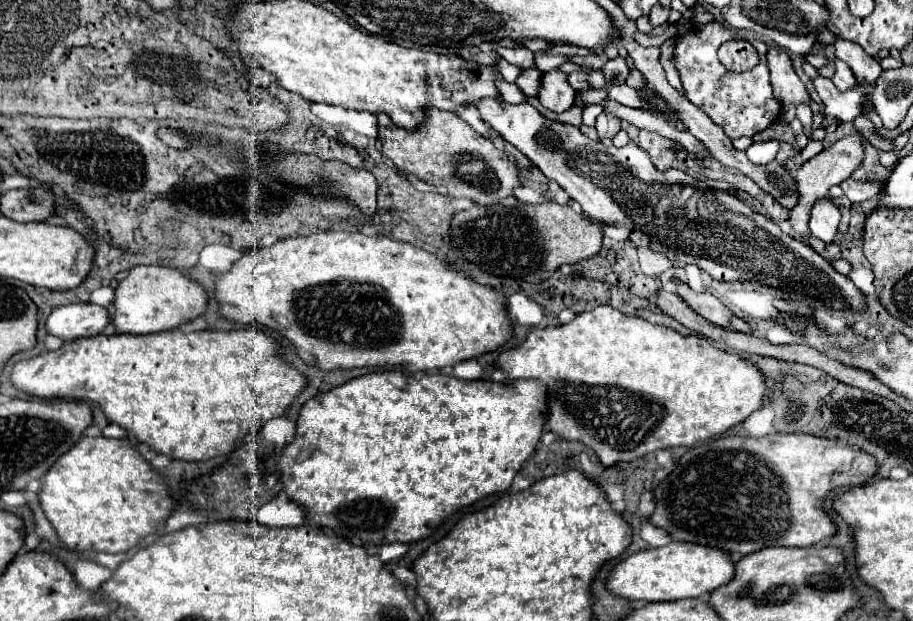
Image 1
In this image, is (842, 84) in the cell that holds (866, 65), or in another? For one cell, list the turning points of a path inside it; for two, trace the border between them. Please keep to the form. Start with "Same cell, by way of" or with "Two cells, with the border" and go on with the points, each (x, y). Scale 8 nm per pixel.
Two cells, with the border (836, 57), (839, 57), (841, 60), (843, 60), (843, 62), (846, 62), (849, 65), (849, 68), (851, 68), (852, 73), (855, 75), (856, 83)

